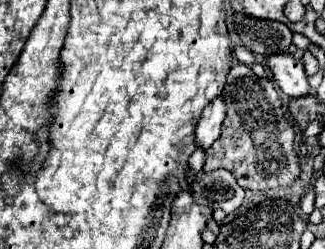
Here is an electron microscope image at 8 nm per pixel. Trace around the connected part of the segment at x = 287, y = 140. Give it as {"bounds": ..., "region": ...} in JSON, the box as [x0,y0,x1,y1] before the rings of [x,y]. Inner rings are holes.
{"bounds":[203,65,301,193],"region":[[[235,65],[225,83],[227,117],[223,121],[221,137],[207,149],[203,171],[215,171],[219,167],[231,171],[237,183],[251,193],[265,193],[279,187],[293,185],[301,173],[299,157],[295,151],[295,127],[285,117],[281,97],[269,79],[257,77],[251,67]],[[279,169],[289,169],[279,173]]]}

